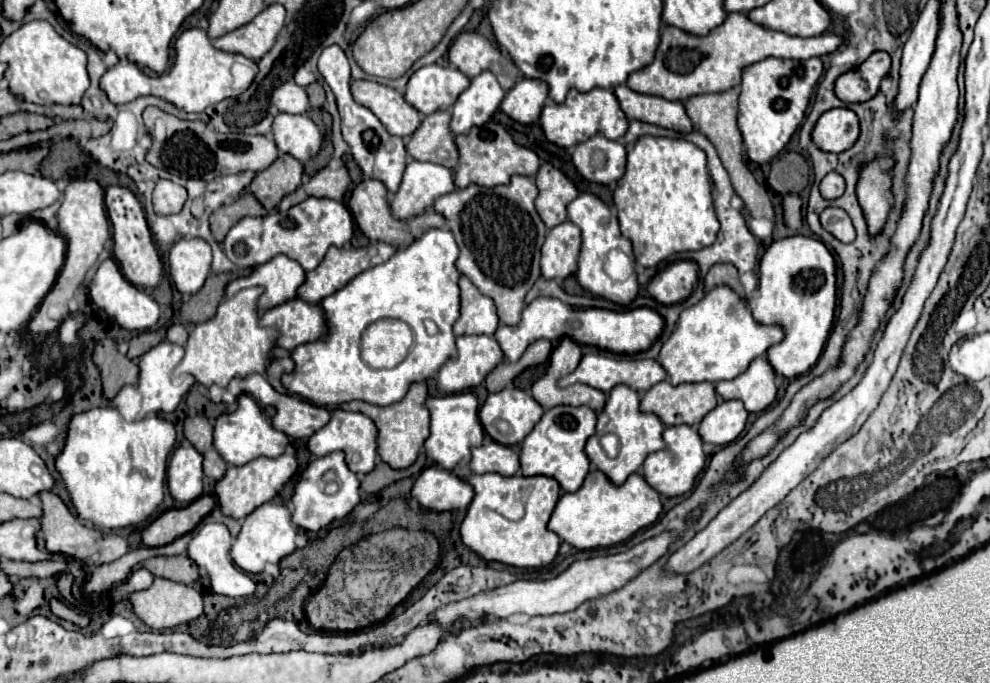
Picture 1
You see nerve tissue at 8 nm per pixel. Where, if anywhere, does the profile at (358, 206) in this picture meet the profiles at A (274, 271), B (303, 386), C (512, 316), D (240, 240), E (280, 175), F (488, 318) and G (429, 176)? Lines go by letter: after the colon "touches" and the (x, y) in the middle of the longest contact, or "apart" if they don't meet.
A: apart
B: touches (421, 234)
C: touches (442, 214)
D: touches (351, 214)
E: apart
F: apart
G: touches (405, 218)

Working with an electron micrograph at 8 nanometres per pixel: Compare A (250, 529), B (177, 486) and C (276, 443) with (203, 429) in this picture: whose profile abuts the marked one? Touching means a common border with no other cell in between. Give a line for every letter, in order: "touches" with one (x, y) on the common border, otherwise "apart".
A: apart
B: touches (194, 447)
C: touches (215, 446)

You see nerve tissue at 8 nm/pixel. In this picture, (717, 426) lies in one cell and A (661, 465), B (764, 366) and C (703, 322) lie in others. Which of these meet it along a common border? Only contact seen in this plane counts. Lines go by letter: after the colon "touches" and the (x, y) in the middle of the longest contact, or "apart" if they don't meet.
A: touches (699, 435)
B: touches (741, 401)
C: apart

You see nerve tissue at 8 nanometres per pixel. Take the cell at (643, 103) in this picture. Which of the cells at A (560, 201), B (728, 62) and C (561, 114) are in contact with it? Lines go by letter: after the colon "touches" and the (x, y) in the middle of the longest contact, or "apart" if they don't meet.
A: apart
B: touches (651, 94)
C: touches (619, 104)

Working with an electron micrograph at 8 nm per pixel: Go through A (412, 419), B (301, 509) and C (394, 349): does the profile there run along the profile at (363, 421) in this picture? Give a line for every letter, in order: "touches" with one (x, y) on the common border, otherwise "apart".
A: touches (373, 423)
B: touches (345, 460)
C: apart

